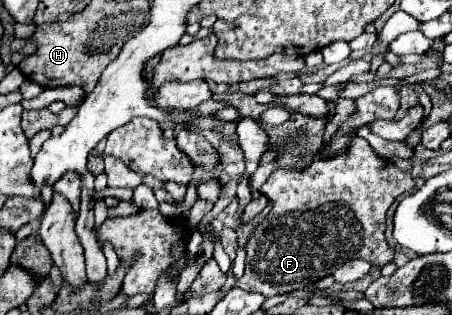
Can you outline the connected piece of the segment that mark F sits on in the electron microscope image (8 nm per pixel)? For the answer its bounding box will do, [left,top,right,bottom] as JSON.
[236,136,414,298]

